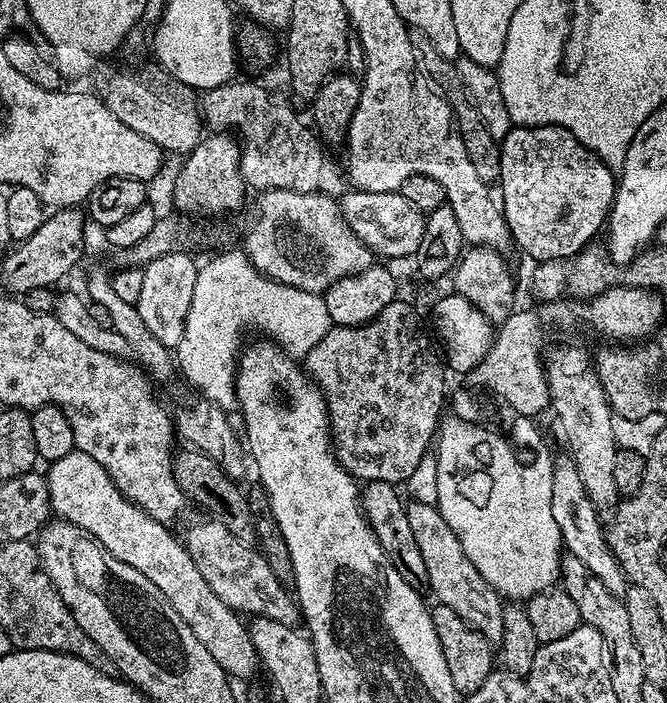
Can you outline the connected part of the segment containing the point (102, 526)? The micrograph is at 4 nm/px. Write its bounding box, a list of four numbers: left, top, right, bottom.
[46,452,261,682]

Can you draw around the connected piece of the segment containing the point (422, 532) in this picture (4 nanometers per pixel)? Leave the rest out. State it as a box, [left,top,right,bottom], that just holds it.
[408,504,505,646]

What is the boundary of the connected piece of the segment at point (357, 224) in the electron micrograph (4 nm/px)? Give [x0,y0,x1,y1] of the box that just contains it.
[342,190,425,260]

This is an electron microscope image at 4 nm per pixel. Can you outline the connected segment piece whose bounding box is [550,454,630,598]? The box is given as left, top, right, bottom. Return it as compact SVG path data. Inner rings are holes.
M557 455L552 461L550 486L550 514L554 514L554 522L558 522L563 547L567 555L579 558L585 566L590 566L590 571L602 581L606 590L610 590L610 594L622 598L628 592L630 581L624 575L622 566L614 558L614 554L608 549L605 525L586 494L586 486L582 486L582 478L578 478L578 466L571 455L563 455Z

